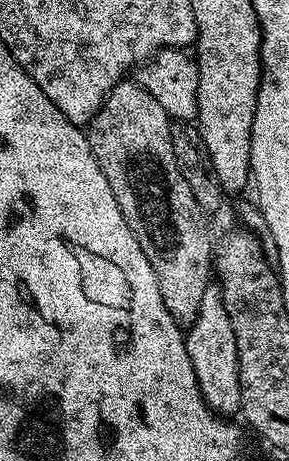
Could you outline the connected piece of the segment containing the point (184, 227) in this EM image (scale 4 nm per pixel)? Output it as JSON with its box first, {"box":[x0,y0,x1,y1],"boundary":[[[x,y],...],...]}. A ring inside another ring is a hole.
{"box":[86,83,224,327],"boundary":[[[121,83],[115,85],[111,93],[108,94],[108,98],[104,100],[104,106],[100,108],[99,112],[96,113],[95,117],[92,118],[90,124],[87,126],[86,136],[92,148],[94,159],[100,162],[102,171],[106,175],[106,181],[110,183],[110,189],[114,192],[114,199],[118,201],[119,210],[122,211],[127,226],[134,231],[135,238],[138,239],[139,246],[142,247],[142,251],[146,255],[146,259],[158,279],[158,291],[162,291],[162,303],[166,303],[166,307],[170,311],[170,315],[175,319],[177,325],[187,327],[193,325],[198,319],[202,296],[205,295],[206,287],[212,281],[211,271],[214,263],[214,247],[210,235],[211,232],[203,227],[203,225],[199,225],[198,219],[196,218],[196,206],[200,205],[205,212],[213,213],[213,211],[219,209],[222,199],[224,199],[224,193],[212,174],[211,165],[208,161],[208,153],[205,151],[205,141],[199,133],[199,128],[194,125],[180,125],[176,127],[178,129],[172,135],[172,129],[168,126],[170,124],[168,112],[160,106],[158,99],[151,97],[139,83],[127,84]]]}

